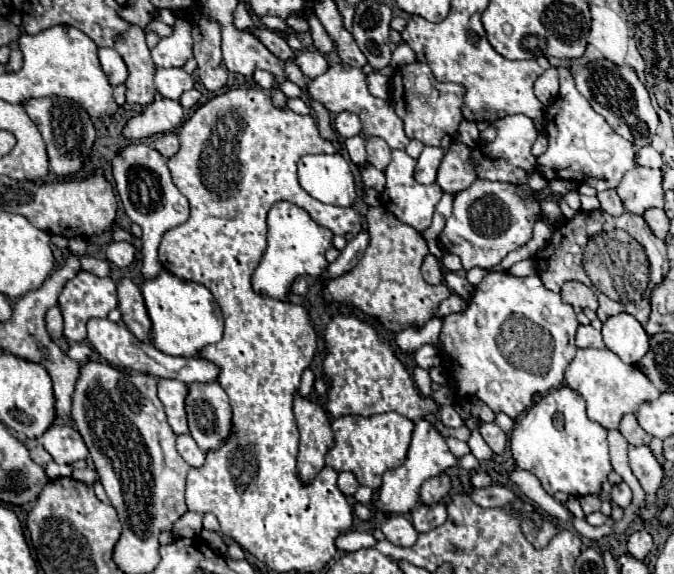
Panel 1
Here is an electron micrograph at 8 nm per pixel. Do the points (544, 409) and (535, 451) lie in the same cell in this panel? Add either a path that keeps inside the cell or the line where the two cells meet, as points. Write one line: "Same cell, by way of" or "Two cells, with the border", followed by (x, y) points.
Same cell, by way of (536, 430)

